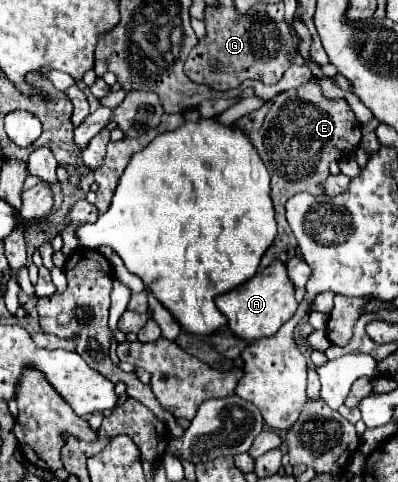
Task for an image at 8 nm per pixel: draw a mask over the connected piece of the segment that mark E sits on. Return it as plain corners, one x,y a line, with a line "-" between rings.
313,78
295,90
275,96
259,110
241,116
233,128
247,134
271,174
271,200
275,206
277,236
261,258
261,270
273,260
289,262
295,256
297,242
285,218
285,202
297,192
311,192
315,196
323,194
321,182
329,176
329,164
351,156
361,142
359,120
347,100
327,100
321,94
319,80

